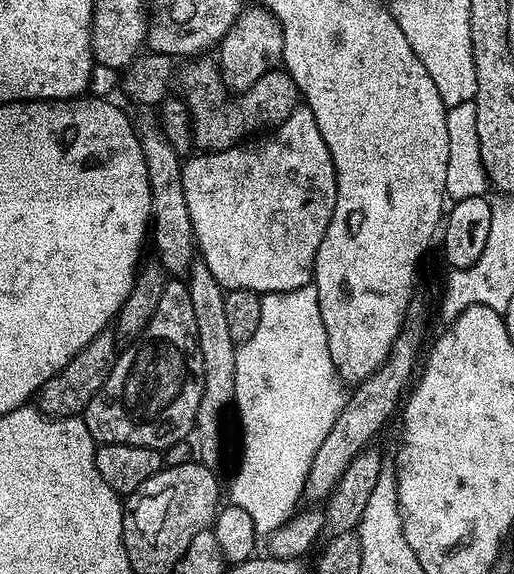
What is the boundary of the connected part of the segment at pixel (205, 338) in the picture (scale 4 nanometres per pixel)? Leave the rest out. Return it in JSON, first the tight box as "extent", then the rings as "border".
{"extent":[187,259,238,457],"border":[[[194,259],[189,265],[187,284],[191,295],[191,308],[195,310],[195,327],[199,335],[199,351],[203,355],[205,378],[203,379],[203,399],[199,399],[199,411],[195,426],[196,436],[201,436],[199,453],[213,457],[221,449],[221,424],[225,421],[225,412],[230,412],[235,395],[235,355],[238,342],[231,339],[231,327],[227,327],[226,290],[211,275],[207,263]]]}

